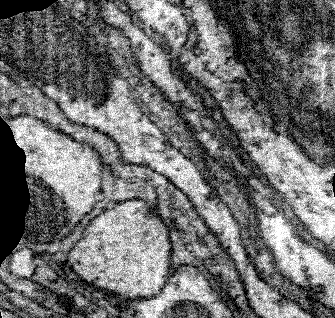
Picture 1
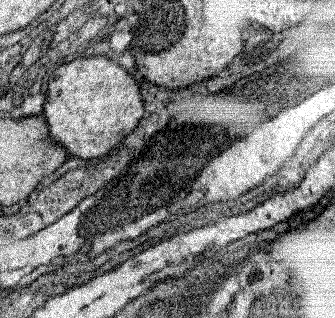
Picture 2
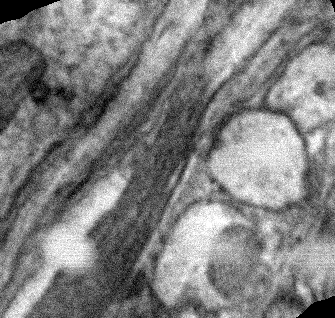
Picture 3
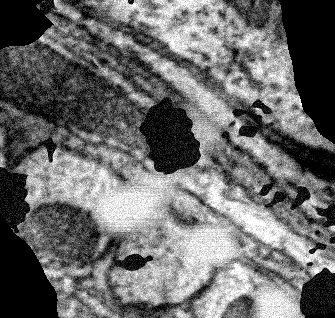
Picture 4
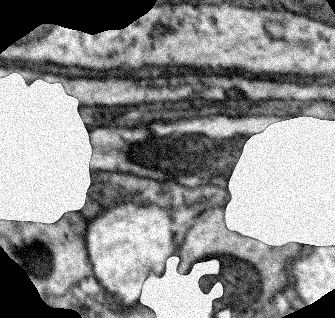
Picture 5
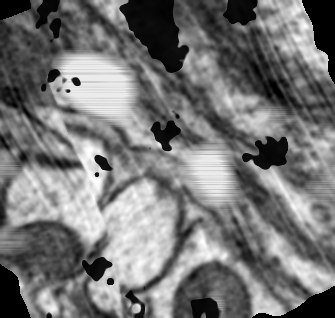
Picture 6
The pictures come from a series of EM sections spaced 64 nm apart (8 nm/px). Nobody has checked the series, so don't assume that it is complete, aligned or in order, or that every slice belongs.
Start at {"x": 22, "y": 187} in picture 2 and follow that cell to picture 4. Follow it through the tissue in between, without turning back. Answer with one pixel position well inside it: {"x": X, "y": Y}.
{"x": 245, "y": 311}

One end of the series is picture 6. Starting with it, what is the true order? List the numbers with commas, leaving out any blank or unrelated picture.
6, 1, 4, 5, 3, 2

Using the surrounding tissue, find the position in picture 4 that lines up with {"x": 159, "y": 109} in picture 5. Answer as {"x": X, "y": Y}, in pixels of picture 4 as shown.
{"x": 194, "y": 106}

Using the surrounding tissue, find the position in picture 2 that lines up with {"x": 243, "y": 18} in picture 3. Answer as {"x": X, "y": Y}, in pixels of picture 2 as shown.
{"x": 52, "y": 252}

